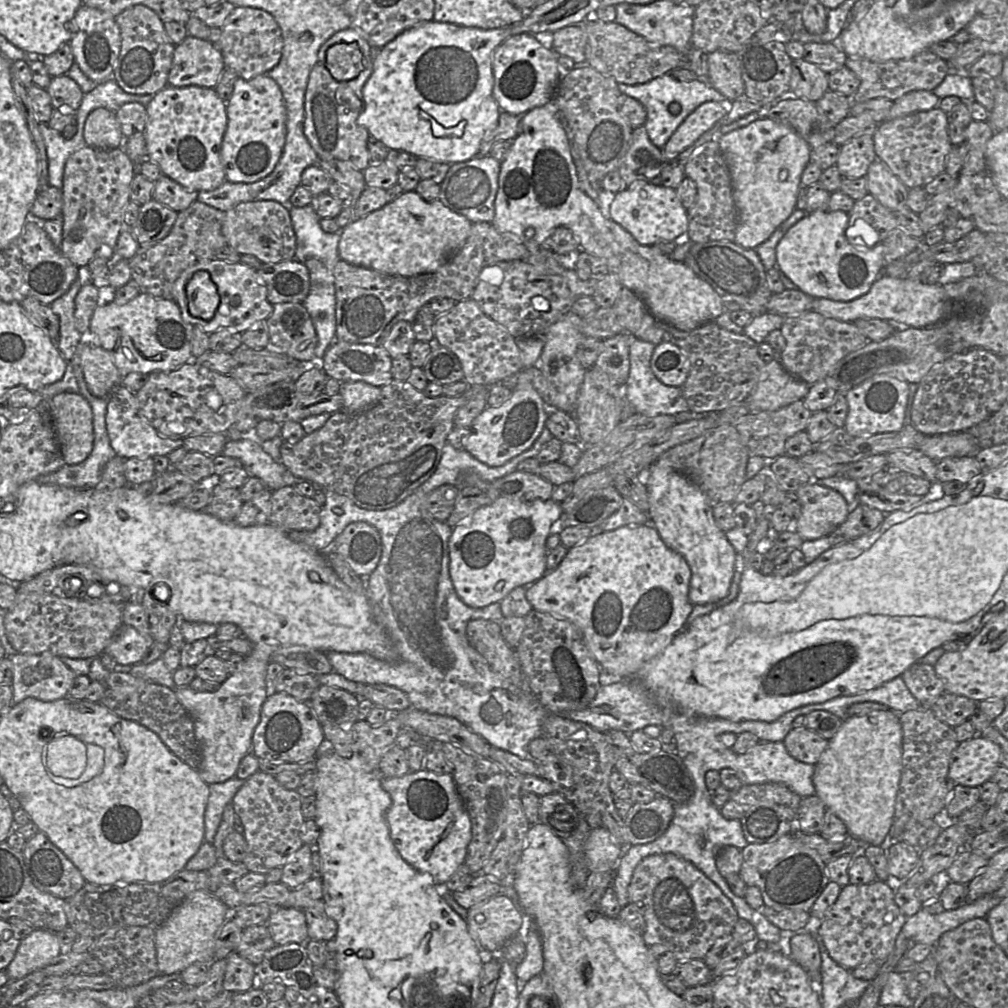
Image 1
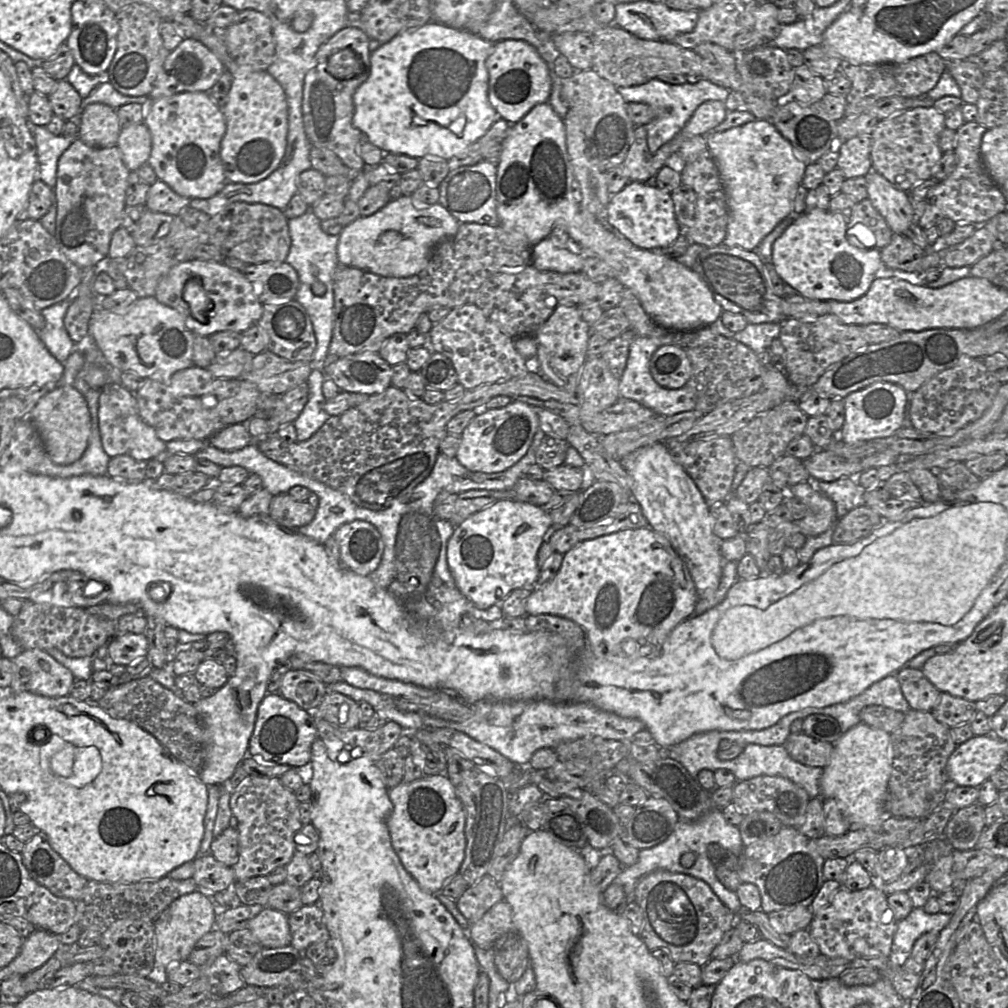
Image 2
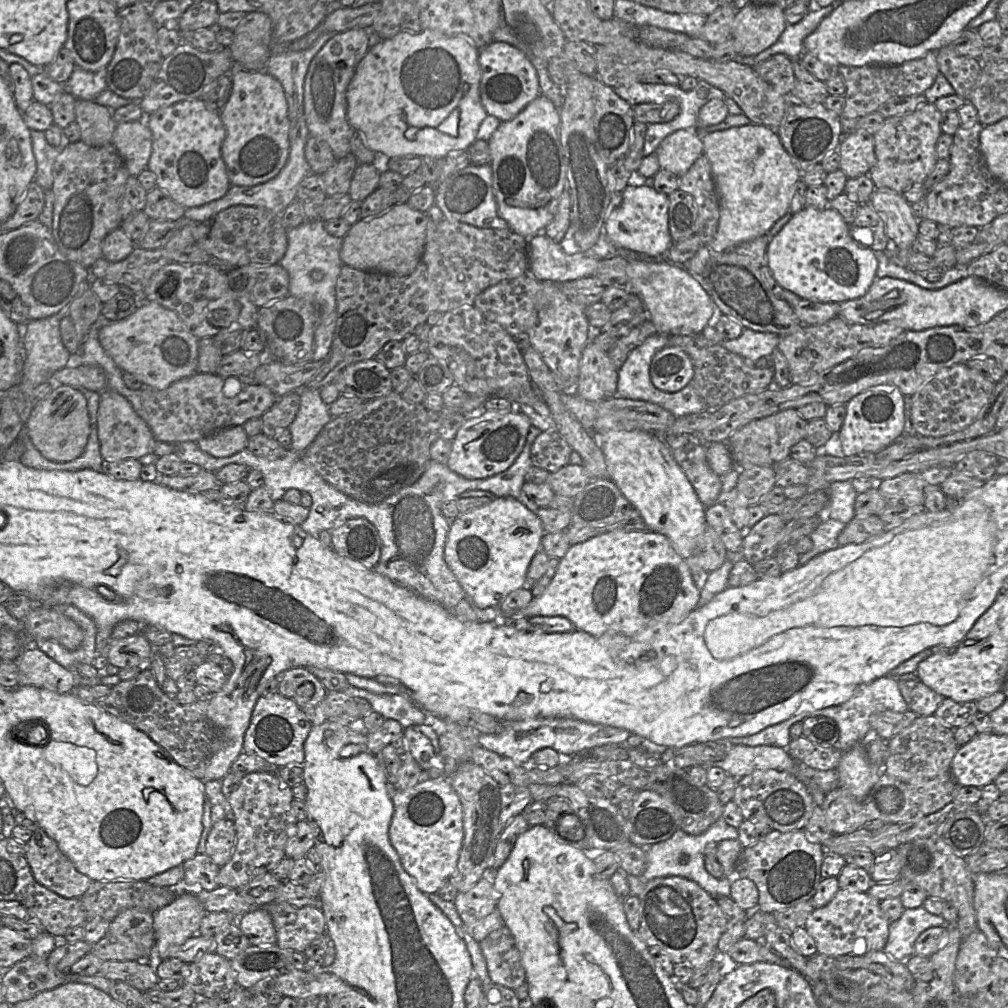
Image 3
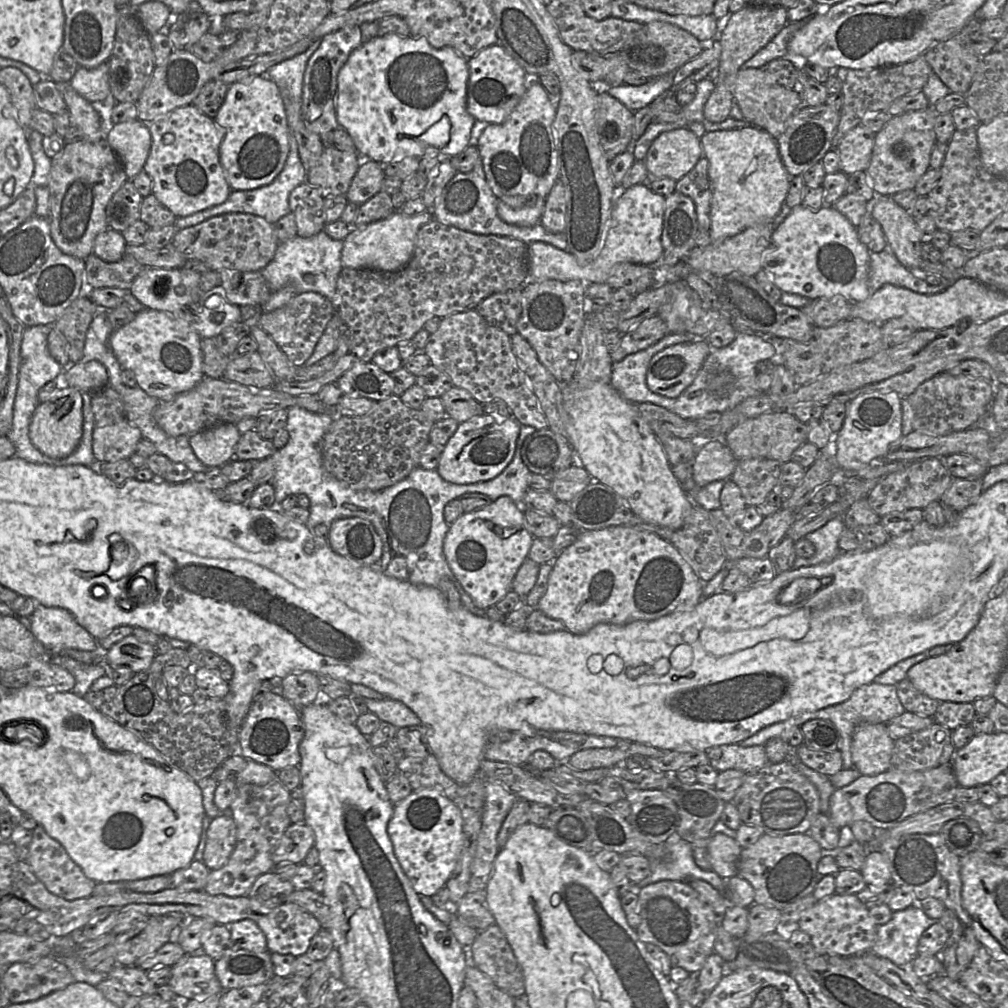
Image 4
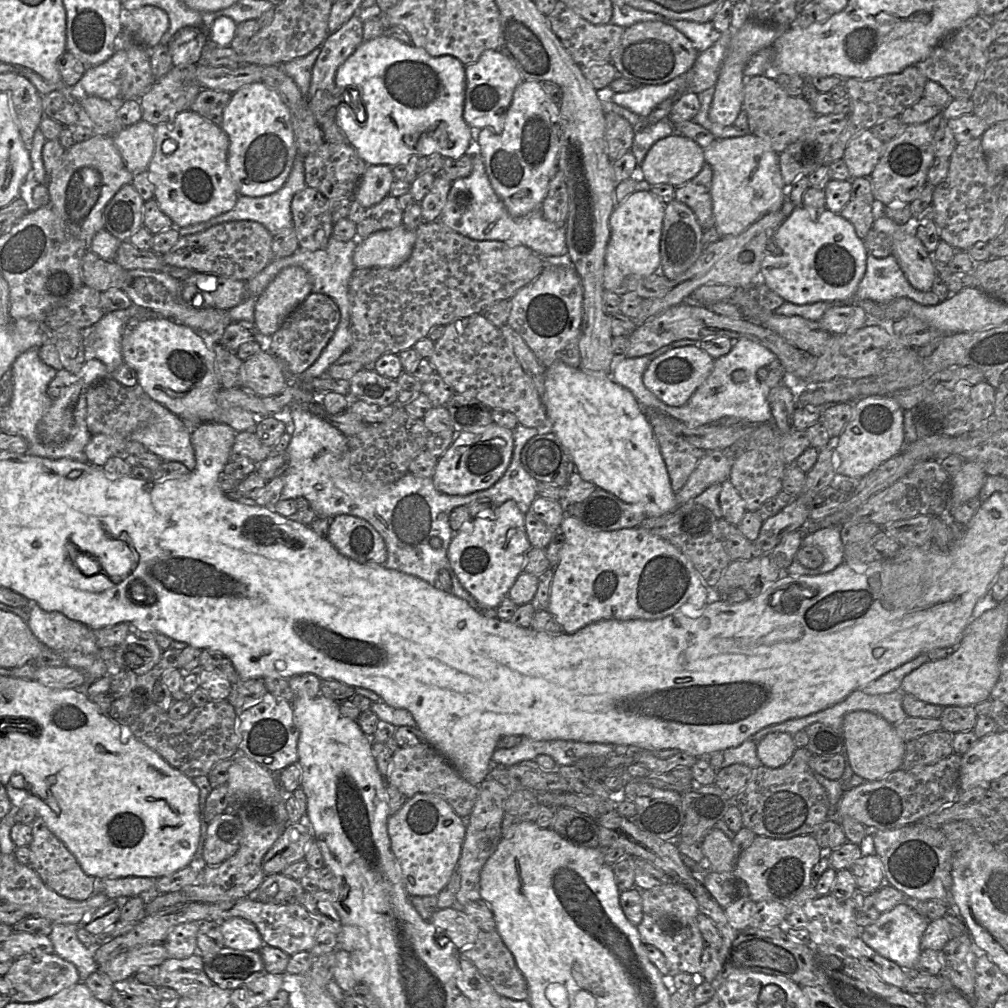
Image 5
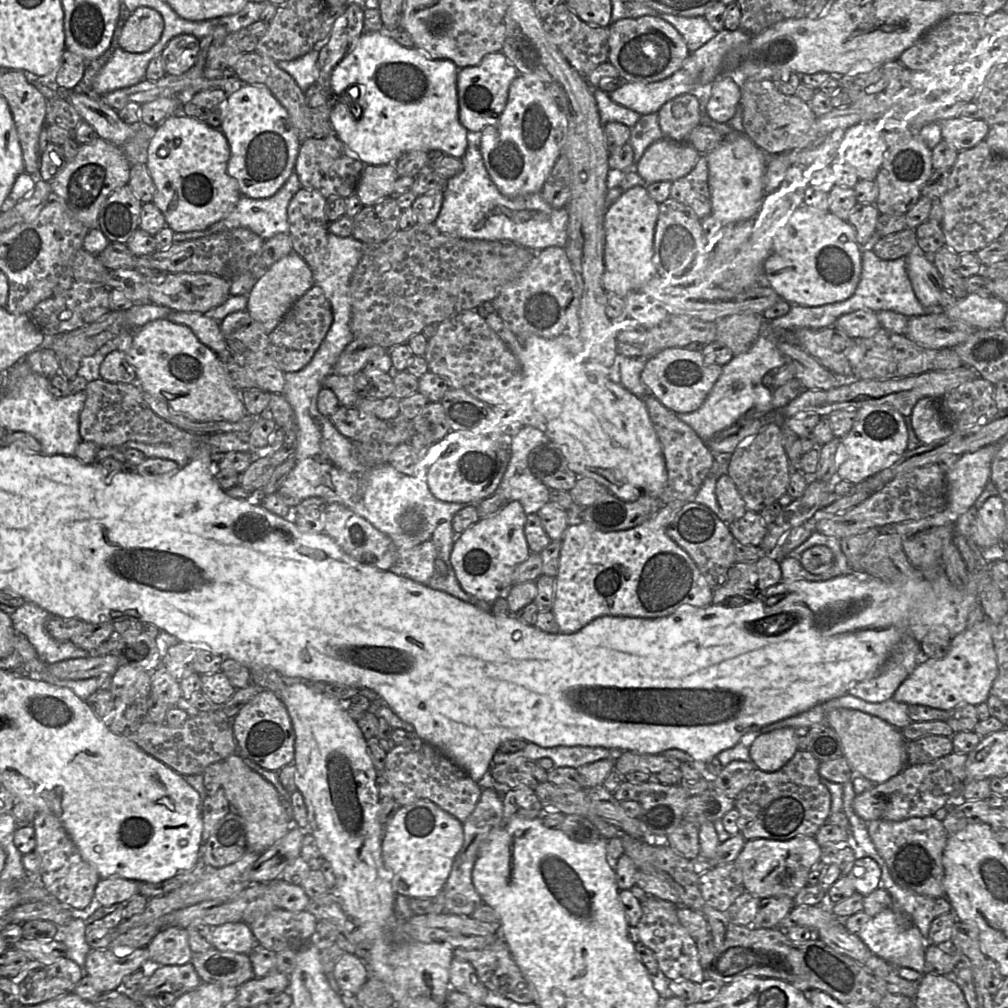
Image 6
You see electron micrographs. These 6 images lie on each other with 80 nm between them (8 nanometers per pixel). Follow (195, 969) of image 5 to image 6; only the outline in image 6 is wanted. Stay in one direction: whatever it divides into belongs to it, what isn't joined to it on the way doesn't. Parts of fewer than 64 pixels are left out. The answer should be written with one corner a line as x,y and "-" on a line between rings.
148,960
141,969
145,973
141,983
135,989
122,989
139,1004
141,998
157,996
161,992
181,996
202,983
191,962
183,965
162,965

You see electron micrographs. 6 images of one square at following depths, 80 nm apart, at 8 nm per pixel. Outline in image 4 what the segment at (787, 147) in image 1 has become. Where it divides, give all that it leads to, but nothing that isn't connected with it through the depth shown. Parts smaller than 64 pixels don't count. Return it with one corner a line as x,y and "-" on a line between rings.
748,126
706,133
700,143
709,163
711,244
720,244
749,227
771,224
785,203
792,178
779,155
777,140
758,127

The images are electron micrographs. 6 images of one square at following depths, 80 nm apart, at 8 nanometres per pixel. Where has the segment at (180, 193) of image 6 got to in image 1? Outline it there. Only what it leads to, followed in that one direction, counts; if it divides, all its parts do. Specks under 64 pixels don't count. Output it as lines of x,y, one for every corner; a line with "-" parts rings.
166,85
147,108
144,131
147,158
158,164
163,175
195,191
211,191
226,180
221,145
228,125
227,104
214,88

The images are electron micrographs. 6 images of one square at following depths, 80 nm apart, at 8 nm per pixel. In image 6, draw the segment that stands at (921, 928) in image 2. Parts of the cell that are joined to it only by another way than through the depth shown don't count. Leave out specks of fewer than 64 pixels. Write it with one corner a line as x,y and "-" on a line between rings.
888,907
873,916
857,933
863,943
883,960
897,967
897,975
909,981
920,981
925,974
925,950
929,943
911,918
898,907

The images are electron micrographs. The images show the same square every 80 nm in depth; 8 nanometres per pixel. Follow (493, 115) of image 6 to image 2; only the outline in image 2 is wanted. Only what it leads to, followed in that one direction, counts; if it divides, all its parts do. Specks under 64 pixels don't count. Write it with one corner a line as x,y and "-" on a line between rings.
507,39
495,43
486,60
486,67
489,74
489,103
499,117
510,125
520,121
537,104
548,102
552,88
548,65
528,42

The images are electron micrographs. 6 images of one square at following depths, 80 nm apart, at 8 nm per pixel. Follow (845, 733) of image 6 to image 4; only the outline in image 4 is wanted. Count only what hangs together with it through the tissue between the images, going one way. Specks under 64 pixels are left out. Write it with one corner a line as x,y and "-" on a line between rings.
863,723
852,736
853,768
861,776
876,776
890,770
894,740
885,724

